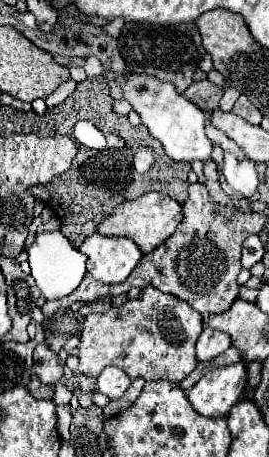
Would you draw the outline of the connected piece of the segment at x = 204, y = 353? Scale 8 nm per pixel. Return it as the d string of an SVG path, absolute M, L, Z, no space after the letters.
M209 325L203 327L203 333L197 339L197 359L199 361L211 361L223 351L227 351L231 345L231 337L223 331L215 331Z

